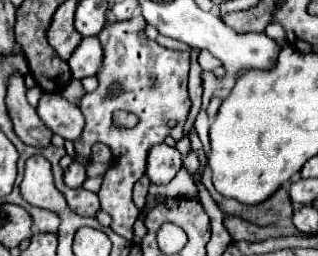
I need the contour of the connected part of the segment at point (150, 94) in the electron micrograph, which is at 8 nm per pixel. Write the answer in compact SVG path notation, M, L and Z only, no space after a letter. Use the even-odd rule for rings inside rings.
M136 16L136 18L130 18L130 20L116 20L112 22L110 26L106 26L98 38L104 46L104 66L102 70L98 72L98 82L100 86L92 92L92 94L84 94L82 100L80 100L80 110L86 118L86 126L84 126L84 132L82 132L82 138L76 142L76 154L80 162L88 162L90 158L90 146L94 142L104 142L106 146L110 146L112 150L112 156L114 156L114 164L108 168L108 172L104 174L104 184L98 192L100 196L100 206L102 210L106 210L110 216L112 216L112 224L110 228L120 234L122 238L130 240L134 238L134 220L138 216L138 208L134 206L132 202L132 188L134 184L144 176L144 170L146 170L146 158L148 158L148 150L154 146L154 144L160 144L164 142L166 136L172 136L175 139L180 138L180 126L184 128L186 118L188 118L188 112L190 112L190 98L188 98L188 72L190 72L190 52L178 52L178 50L168 50L164 46L160 46L156 40L150 40L146 34L144 34L144 28L148 26L148 22L144 22L142 16ZM118 84L120 86L120 92L116 96L110 96L110 88ZM114 110L126 110L126 112L132 112L138 116L138 124L134 128L119 128L114 126L112 122L112 112ZM168 120L176 120L179 127L170 128L166 122Z

